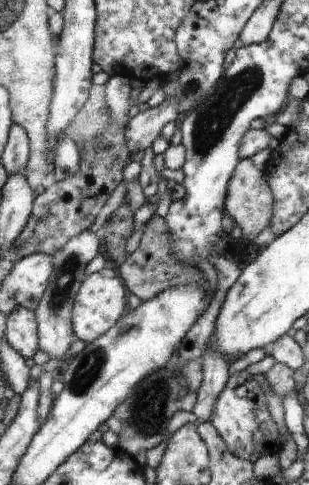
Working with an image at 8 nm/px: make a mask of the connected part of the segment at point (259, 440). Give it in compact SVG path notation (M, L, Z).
M248 368L228 377L222 394L214 402L210 422L227 446L237 456L247 461L256 462L261 456L270 455L270 452L280 444L278 426L268 411L268 402L264 400L262 388L258 386Z

